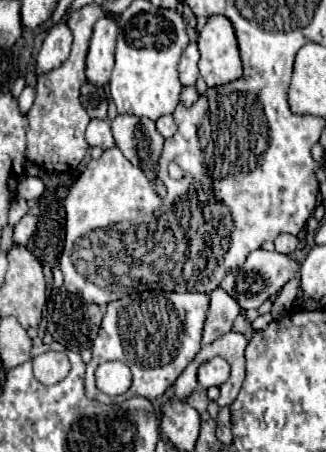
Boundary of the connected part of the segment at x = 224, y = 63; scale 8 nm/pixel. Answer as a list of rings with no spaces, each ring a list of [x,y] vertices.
[[[211,16],[199,32],[199,72],[209,88],[223,86],[243,74],[237,38],[225,16]]]

